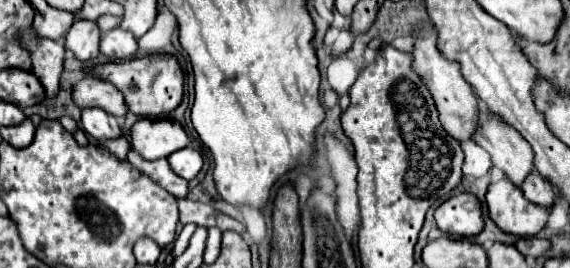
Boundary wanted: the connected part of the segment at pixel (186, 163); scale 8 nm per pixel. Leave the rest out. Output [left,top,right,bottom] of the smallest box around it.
[167,146,203,180]

